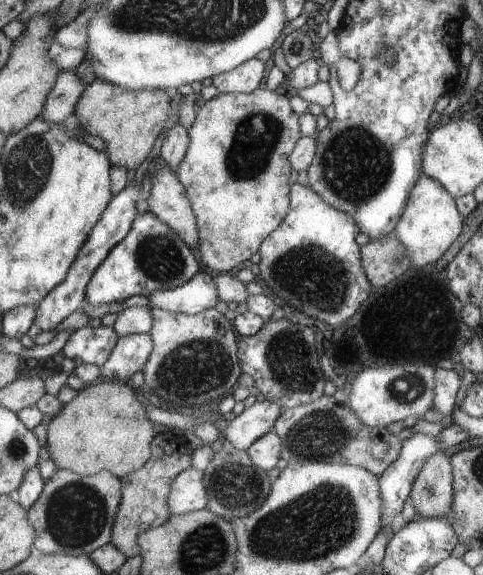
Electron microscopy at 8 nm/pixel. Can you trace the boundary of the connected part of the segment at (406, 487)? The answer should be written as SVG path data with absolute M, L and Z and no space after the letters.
M415 433L403 436L404 447L402 447L402 453L398 457L398 461L392 467L388 467L388 471L381 476L380 479L380 491L382 494L382 526L381 529L390 528L389 540L399 532L401 518L401 511L404 509L404 503L410 498L414 481L418 479L420 471L424 469L426 461L430 459L430 455L443 451L440 447L440 441L438 437L434 435L428 435L428 433Z

